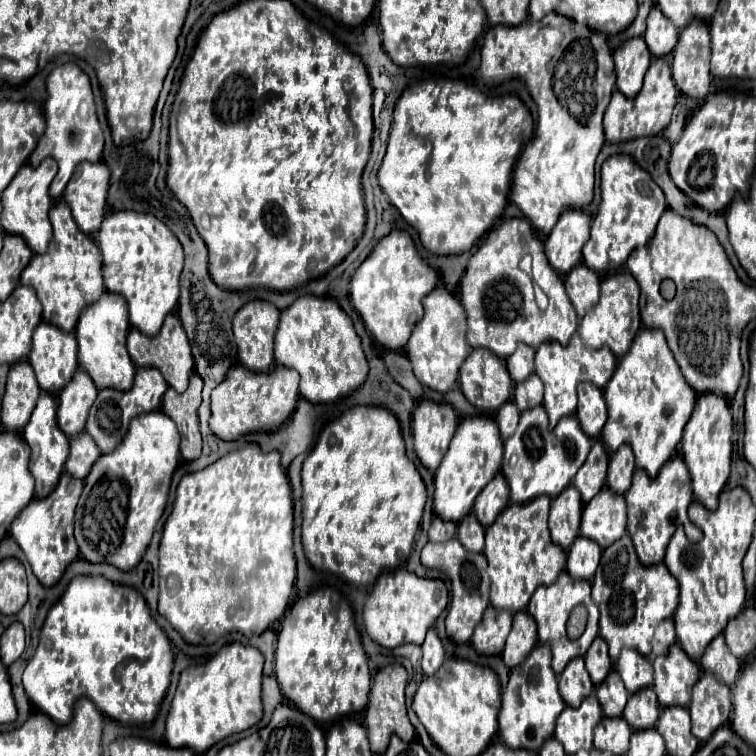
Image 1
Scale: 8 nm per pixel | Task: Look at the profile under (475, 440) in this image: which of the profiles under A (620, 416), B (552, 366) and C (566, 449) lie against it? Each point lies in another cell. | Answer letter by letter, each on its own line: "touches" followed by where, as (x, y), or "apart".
A: apart
B: apart
C: touches (502, 458)

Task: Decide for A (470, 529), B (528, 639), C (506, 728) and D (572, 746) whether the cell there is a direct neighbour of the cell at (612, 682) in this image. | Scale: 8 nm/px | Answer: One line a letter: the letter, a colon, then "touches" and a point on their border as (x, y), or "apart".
A: apart
B: apart
C: apart
D: touches (598, 703)

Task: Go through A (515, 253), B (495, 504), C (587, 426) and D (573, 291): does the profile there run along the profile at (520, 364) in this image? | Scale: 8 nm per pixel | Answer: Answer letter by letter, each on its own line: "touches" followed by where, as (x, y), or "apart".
A: touches (516, 348)
B: apart
C: apart
D: apart

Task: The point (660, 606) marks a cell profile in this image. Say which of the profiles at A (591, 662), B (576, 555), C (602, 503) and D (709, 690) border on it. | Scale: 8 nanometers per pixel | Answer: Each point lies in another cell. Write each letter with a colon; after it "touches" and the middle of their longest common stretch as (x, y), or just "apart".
A: touches (607, 646)
B: touches (597, 567)
C: touches (615, 541)
D: apart

